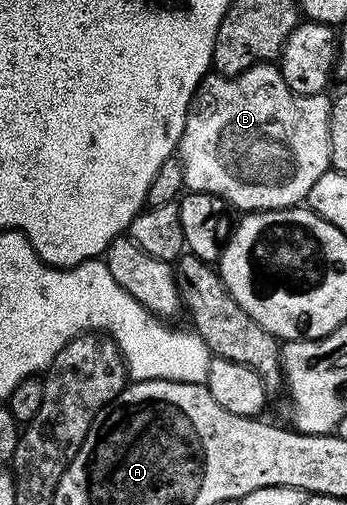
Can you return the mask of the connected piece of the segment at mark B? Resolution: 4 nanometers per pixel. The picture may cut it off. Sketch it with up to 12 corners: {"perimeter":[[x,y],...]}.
{"perimeter":[[274,62],[198,84],[186,188],[242,214],[331,171],[331,97]]}

